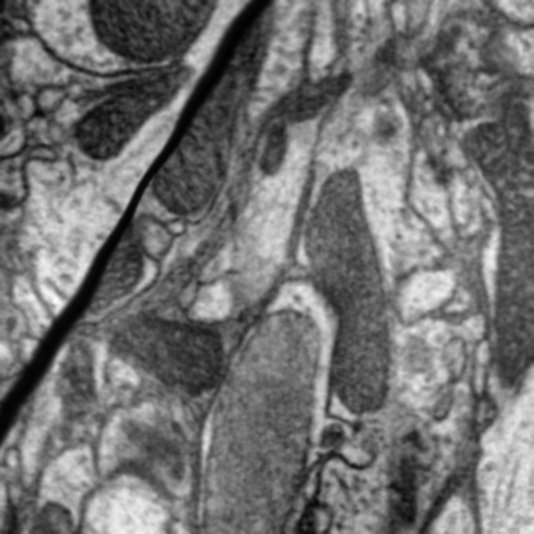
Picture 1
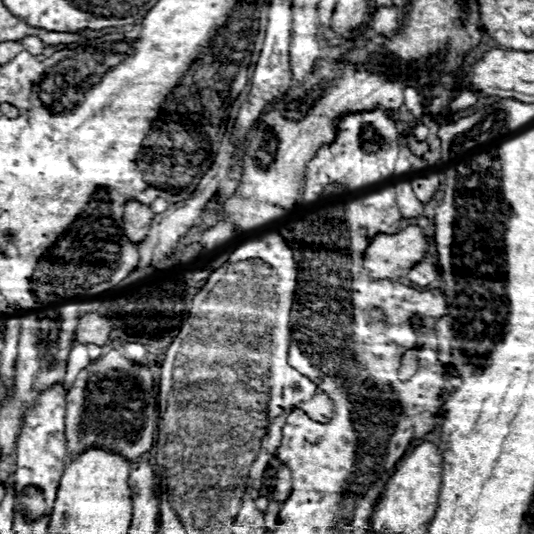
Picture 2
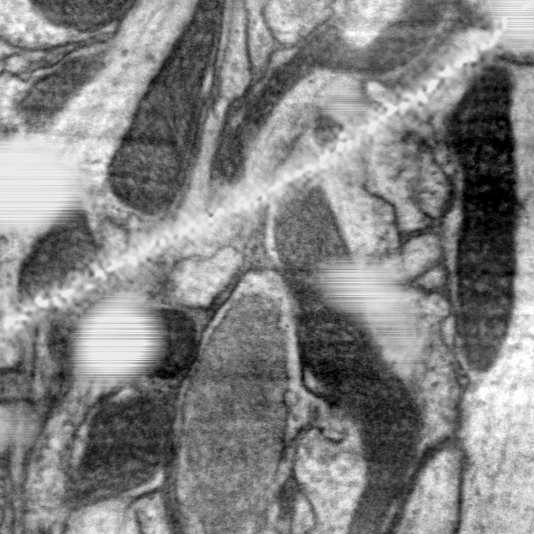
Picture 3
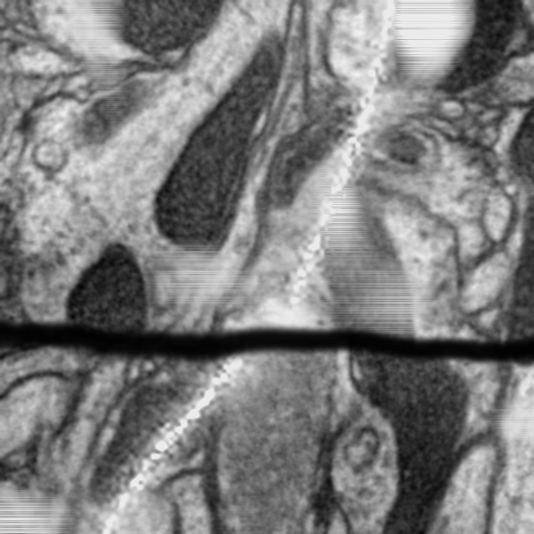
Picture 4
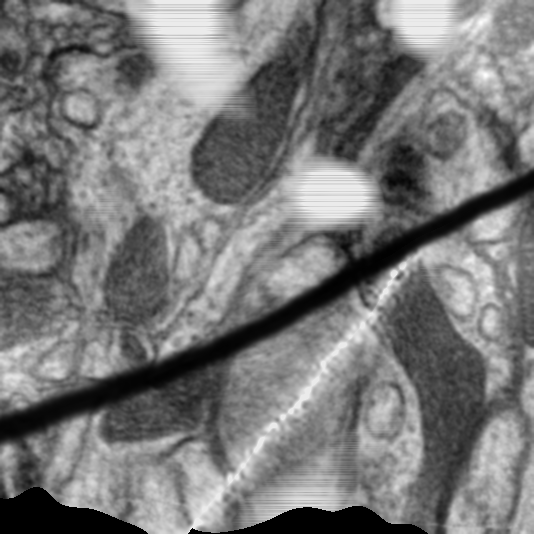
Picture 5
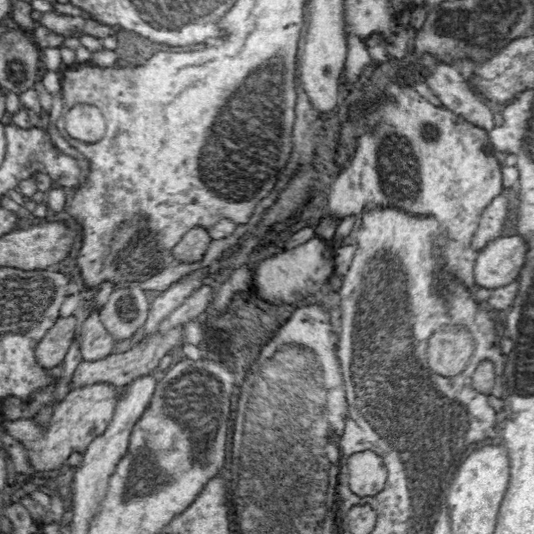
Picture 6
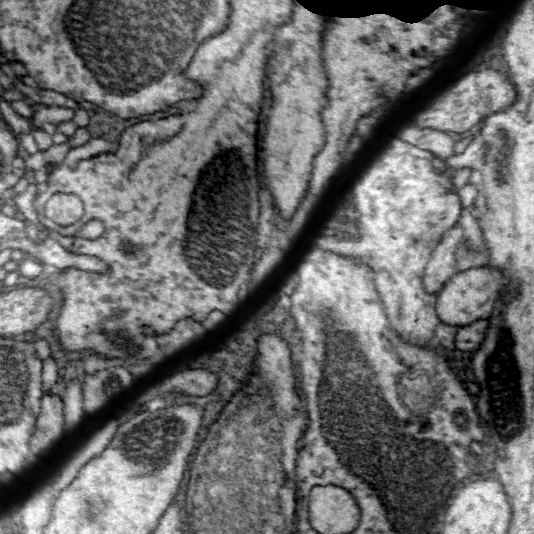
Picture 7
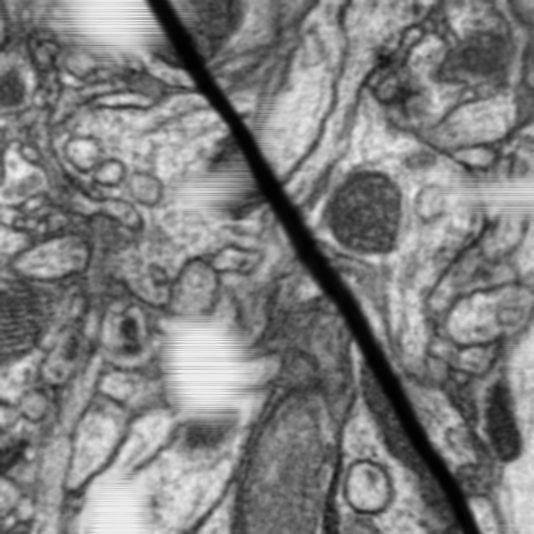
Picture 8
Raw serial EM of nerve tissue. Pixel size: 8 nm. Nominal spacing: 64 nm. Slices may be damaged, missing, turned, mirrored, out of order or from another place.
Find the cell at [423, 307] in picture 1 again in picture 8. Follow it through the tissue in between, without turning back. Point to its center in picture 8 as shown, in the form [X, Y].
[505, 311]

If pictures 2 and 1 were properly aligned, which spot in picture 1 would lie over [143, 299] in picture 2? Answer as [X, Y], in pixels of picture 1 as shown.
[178, 346]

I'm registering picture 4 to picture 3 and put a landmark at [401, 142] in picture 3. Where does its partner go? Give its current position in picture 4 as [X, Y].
[466, 166]

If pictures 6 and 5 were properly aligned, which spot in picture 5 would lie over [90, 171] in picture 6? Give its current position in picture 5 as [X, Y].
[87, 156]

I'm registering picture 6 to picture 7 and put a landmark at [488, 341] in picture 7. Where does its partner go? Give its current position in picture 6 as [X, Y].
[528, 300]

